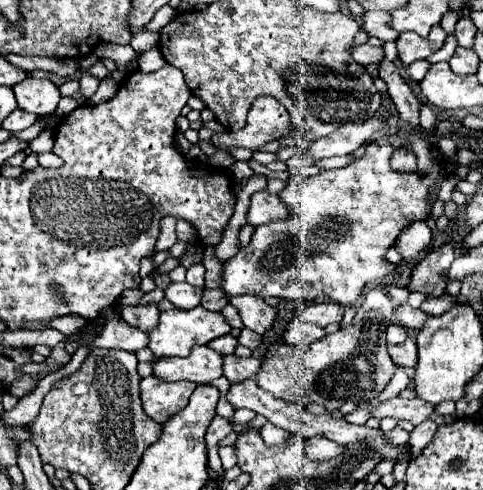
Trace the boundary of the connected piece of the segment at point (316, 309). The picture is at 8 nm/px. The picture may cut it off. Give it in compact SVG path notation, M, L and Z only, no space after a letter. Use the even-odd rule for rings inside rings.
M319 302L319 304L311 304L305 312L303 318L307 322L315 322L319 326L327 326L327 324L339 324L343 320L343 306L335 304L335 302Z

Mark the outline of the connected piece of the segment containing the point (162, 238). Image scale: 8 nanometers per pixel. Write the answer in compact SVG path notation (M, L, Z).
M163 218L161 222L161 234L159 234L159 244L155 246L155 252L169 250L177 242L175 236L175 218Z

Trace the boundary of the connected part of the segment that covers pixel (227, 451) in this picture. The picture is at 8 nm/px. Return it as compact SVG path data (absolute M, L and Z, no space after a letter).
M219 446L219 456L223 462L223 468L229 470L237 464L237 456L235 456L235 448L233 446Z

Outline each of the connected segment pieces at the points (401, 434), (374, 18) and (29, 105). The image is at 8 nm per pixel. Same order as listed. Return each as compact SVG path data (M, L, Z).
M399 426L393 428L391 432L385 432L383 436L385 436L385 438L389 440L389 444L393 444L393 446L401 446L401 444L405 444L405 442L409 440L409 434L407 434L405 430L401 430Z
M379 10L363 12L363 28L369 36L375 36L383 42L395 42L399 32L389 28L387 20L389 20L389 12L379 12Z
M25 78L23 82L13 86L17 104L25 112L33 112L37 116L49 116L55 112L61 94L59 88L51 80L37 80L37 78Z

